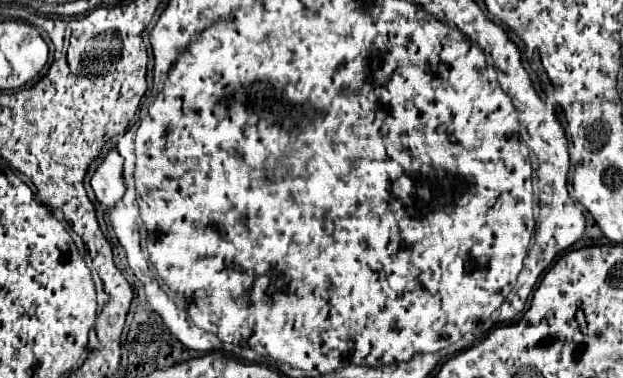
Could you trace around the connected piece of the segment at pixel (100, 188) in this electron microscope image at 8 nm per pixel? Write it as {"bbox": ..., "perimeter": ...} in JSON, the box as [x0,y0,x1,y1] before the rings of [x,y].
{"bbox":[91,149,125,207],"perimeter":[[[113,149],[103,163],[97,167],[93,179],[91,179],[91,187],[95,191],[95,199],[103,205],[103,207],[113,207],[125,193],[125,185],[123,185],[123,159],[117,153],[117,149]]]}

